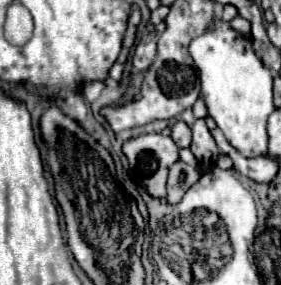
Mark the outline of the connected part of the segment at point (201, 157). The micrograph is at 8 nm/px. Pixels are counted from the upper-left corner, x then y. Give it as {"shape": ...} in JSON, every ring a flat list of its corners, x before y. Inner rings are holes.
{"shape":[[197,119,193,125,193,143,191,143,191,151,197,157,199,165,205,169,207,165,213,165,219,157,219,149,215,145,213,135,209,133,207,125,203,119]]}

